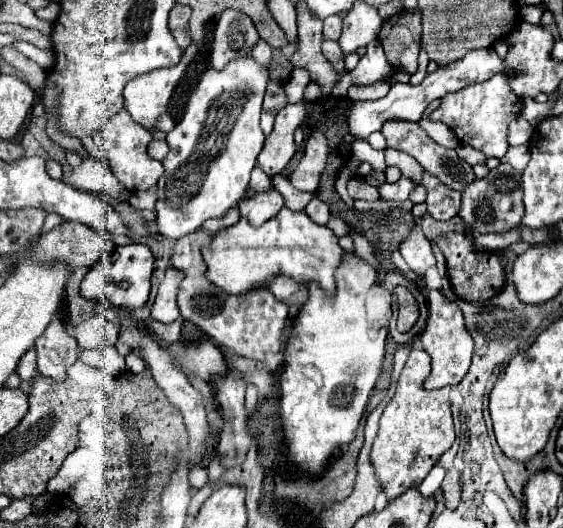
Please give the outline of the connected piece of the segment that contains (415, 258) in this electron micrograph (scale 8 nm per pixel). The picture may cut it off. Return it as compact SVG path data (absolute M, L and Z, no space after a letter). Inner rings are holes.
M415 227L411 231L411 235L401 243L399 247L403 259L407 261L407 265L411 267L411 271L415 271L419 277L425 275L427 267L435 265L435 257L431 253L431 245L427 241L427 237L423 235L423 231L419 227Z

